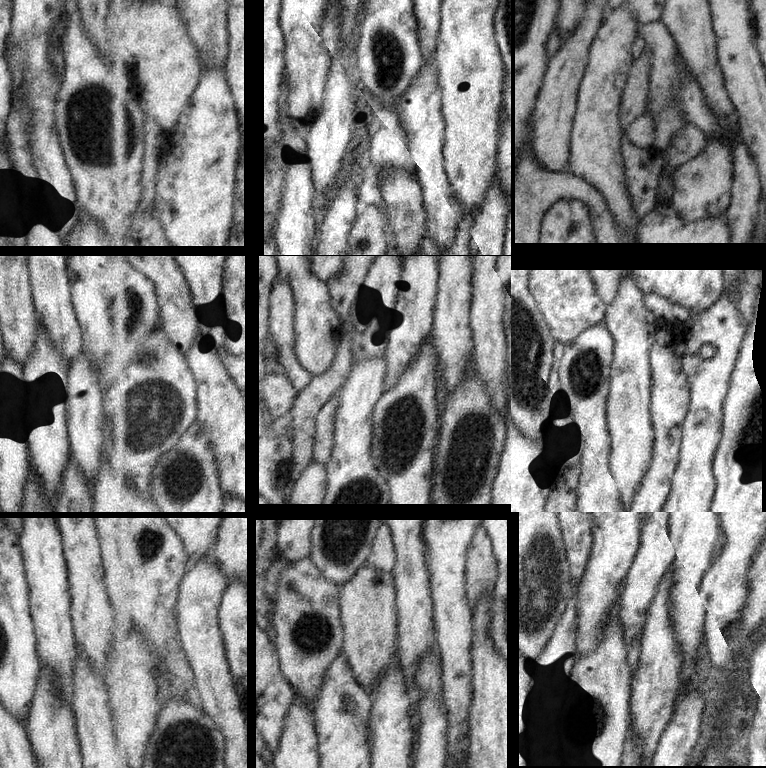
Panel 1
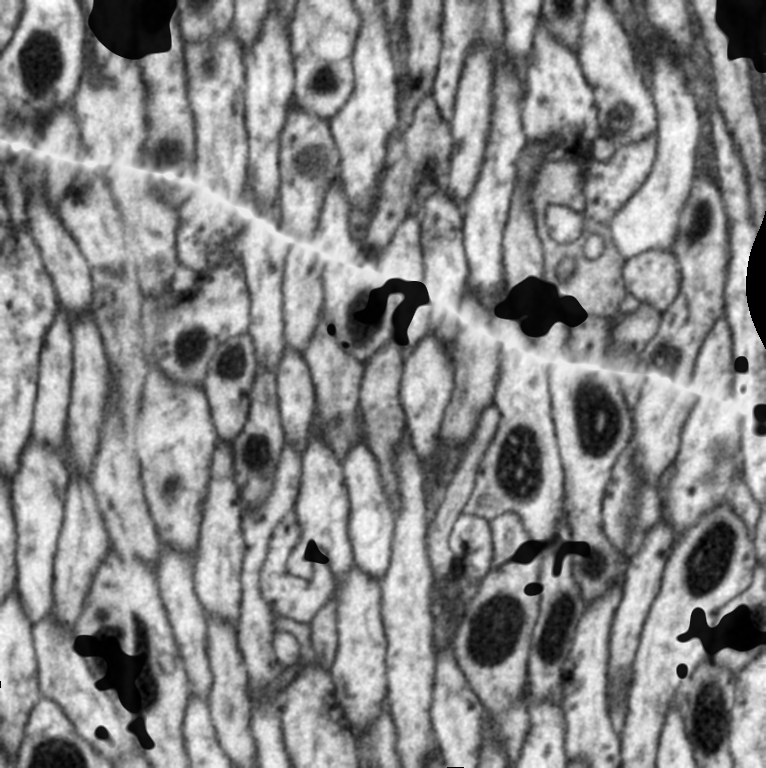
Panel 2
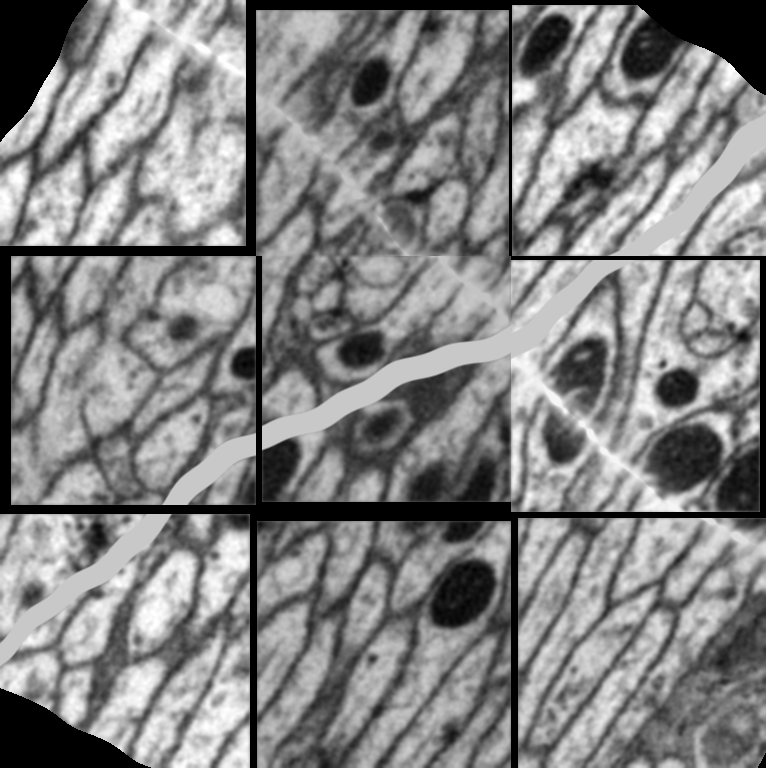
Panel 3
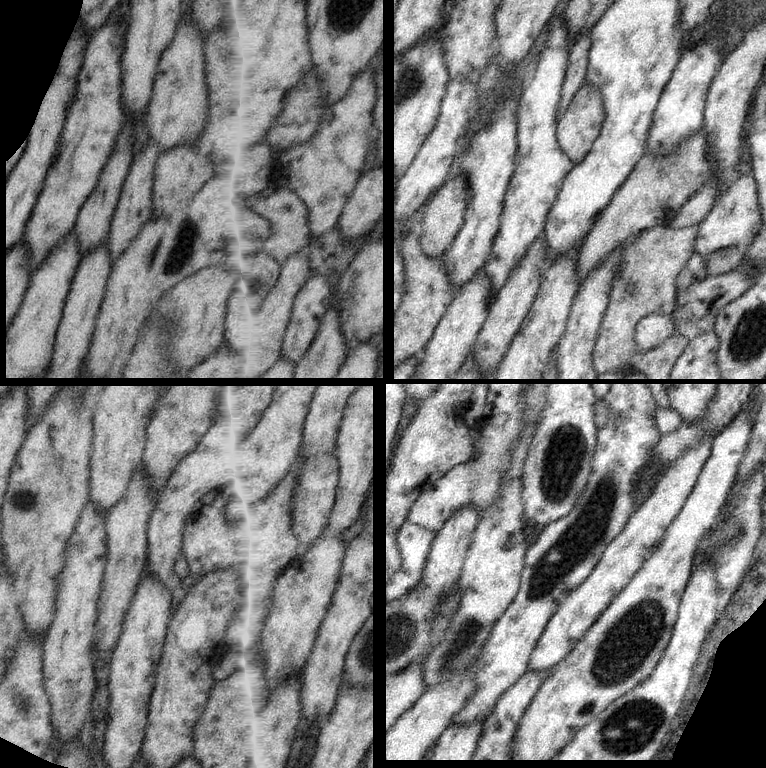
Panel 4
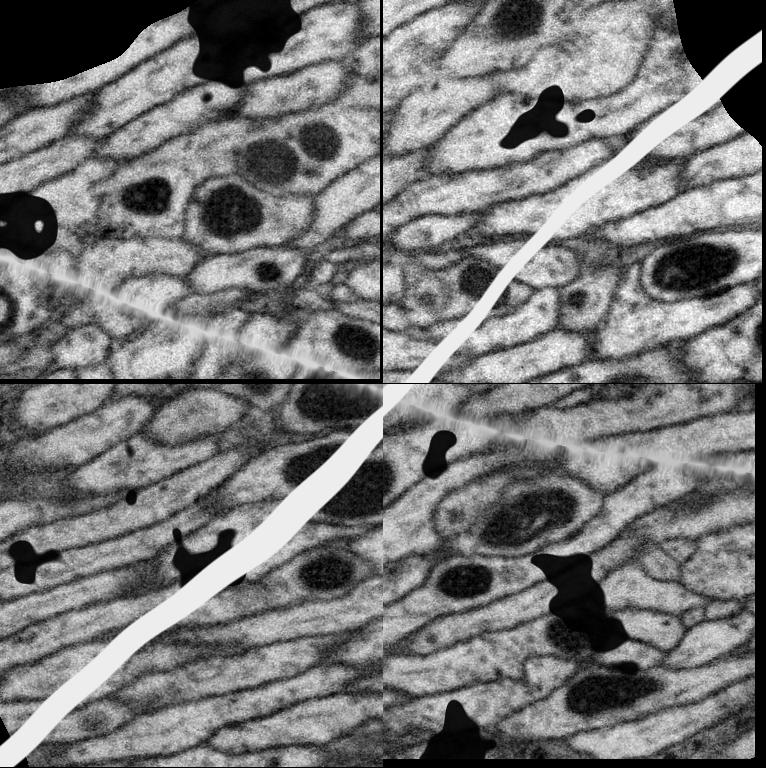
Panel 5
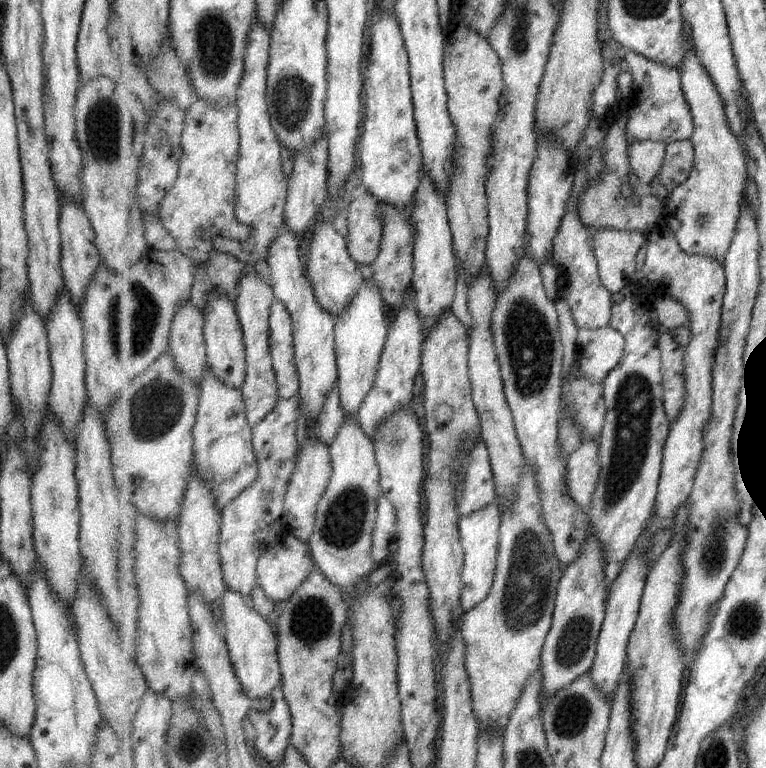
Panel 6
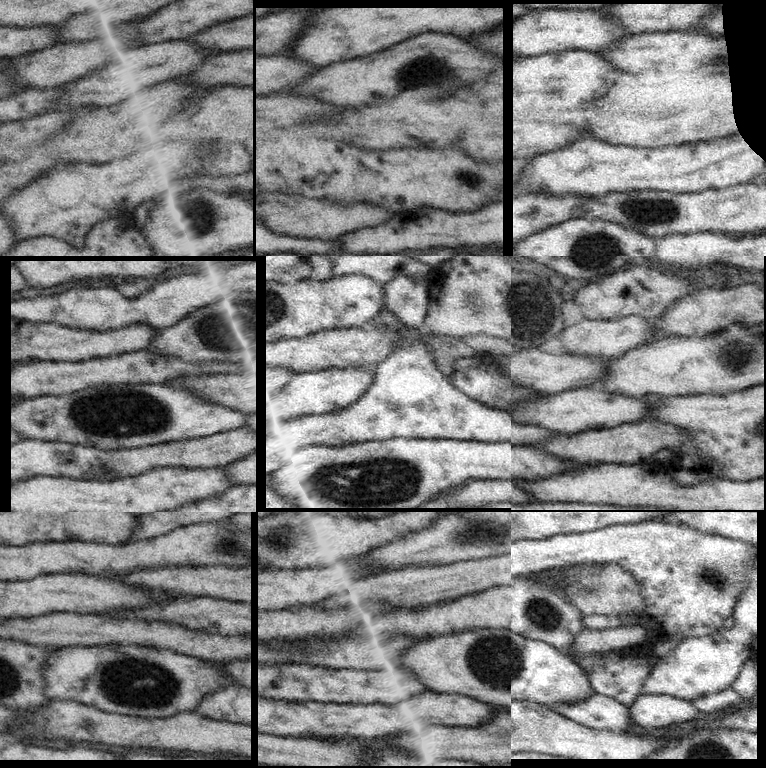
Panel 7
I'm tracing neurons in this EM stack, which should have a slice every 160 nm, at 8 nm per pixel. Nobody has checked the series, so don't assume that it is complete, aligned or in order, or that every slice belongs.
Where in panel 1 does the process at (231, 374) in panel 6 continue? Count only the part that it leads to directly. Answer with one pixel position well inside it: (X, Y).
(195, 199)

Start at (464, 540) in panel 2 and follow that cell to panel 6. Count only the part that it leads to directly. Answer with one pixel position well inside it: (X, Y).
(480, 532)

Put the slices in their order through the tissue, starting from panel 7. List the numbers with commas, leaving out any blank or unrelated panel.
7, 3, 5, 1, 6, 4, 2

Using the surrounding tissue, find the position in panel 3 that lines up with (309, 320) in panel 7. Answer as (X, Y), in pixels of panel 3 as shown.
(298, 407)

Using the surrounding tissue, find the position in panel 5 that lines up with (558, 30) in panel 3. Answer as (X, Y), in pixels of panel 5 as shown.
(740, 247)

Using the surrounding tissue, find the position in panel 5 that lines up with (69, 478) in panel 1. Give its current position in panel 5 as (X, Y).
(184, 107)

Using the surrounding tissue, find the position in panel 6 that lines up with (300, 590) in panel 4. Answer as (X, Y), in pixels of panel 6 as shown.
(393, 607)

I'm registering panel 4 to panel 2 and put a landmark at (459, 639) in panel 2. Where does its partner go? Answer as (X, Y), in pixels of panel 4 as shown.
(346, 640)

